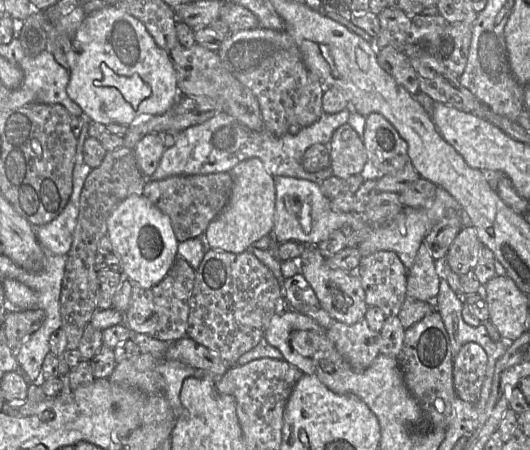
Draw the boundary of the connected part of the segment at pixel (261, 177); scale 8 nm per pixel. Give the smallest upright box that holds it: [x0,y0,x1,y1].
[201,158,275,254]

